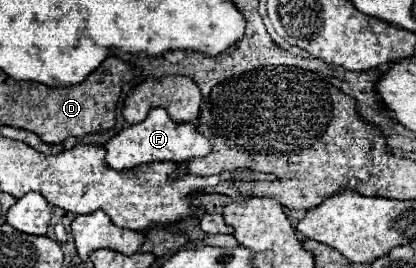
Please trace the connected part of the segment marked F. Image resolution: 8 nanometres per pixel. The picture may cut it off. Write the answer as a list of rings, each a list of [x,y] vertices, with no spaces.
[[[152,108],[148,118],[120,130],[116,136],[112,136],[106,144],[106,164],[114,170],[126,170],[134,168],[136,164],[150,164],[156,160],[168,160],[168,162],[188,162],[196,156],[208,156],[212,150],[212,144],[208,138],[200,136],[192,124],[176,124],[170,120],[168,112],[164,108]]]

